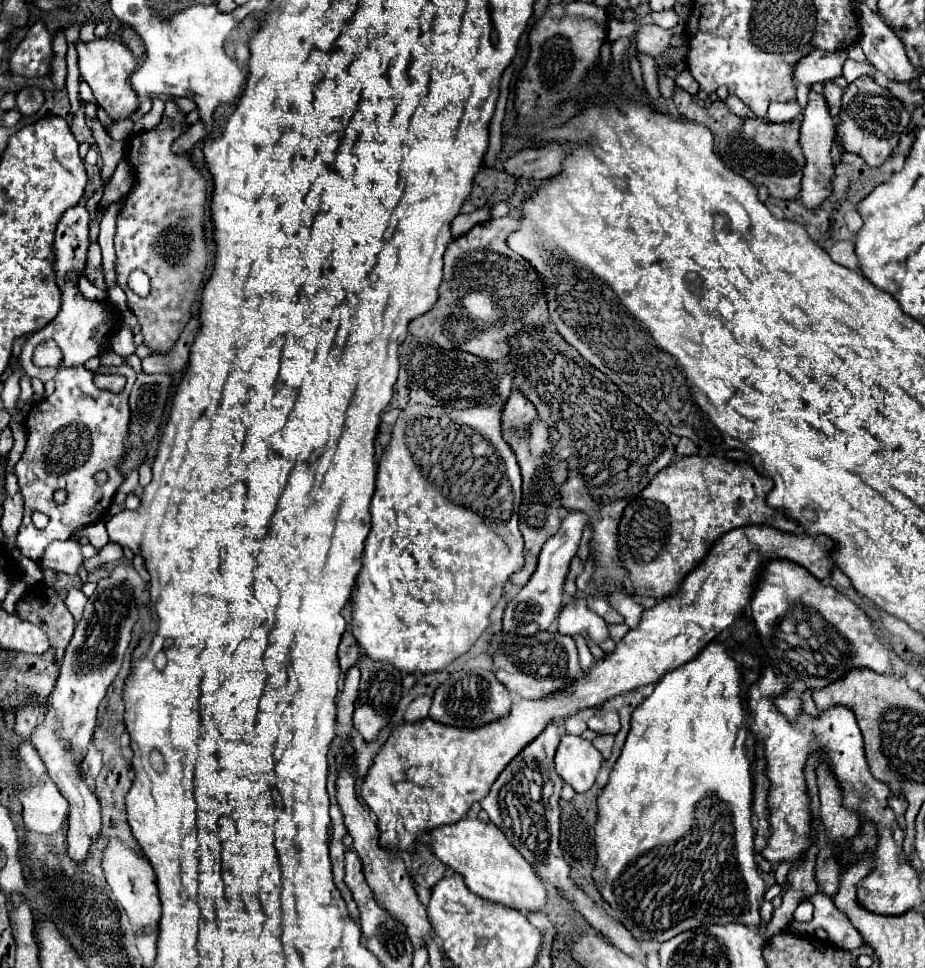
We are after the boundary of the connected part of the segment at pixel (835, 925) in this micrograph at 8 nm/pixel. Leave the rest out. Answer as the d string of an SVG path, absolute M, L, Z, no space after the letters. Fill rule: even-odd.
M816 893L811 897L805 898L804 901L810 901L814 903L814 919L808 921L808 923L800 923L800 921L792 921L790 923L790 931L796 933L796 935L808 935L812 937L816 929L824 929L830 937L830 943L840 947L840 949L856 949L862 945L862 937L860 933L852 927L850 919L838 911L832 903L830 897L822 895L822 893Z

